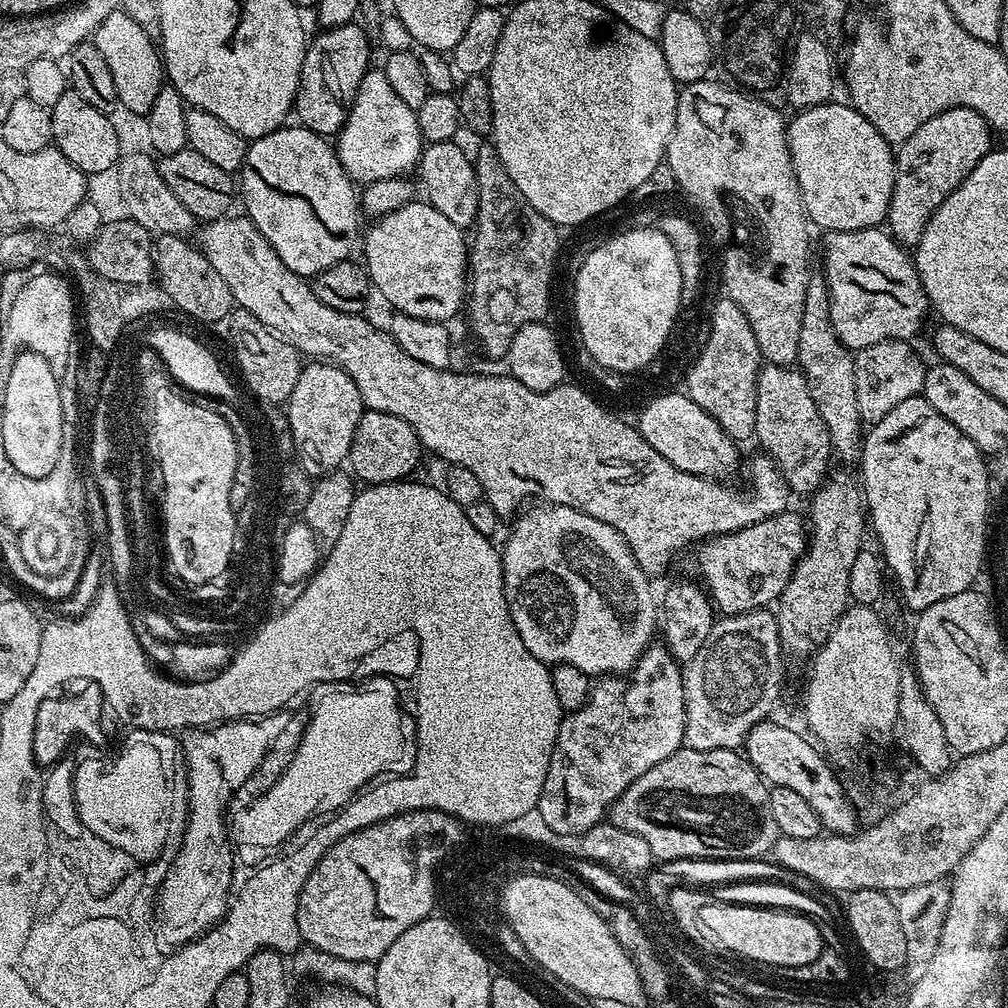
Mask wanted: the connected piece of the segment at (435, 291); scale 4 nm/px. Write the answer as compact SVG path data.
M427 202L403 204L398 210L379 217L369 223L362 236L362 263L368 269L371 287L380 291L380 296L392 310L406 314L410 318L439 320L448 322L456 311L466 304L466 273L470 268L470 248L465 233L450 218L438 214L434 206Z

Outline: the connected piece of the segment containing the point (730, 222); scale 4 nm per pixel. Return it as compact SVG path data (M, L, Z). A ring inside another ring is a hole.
M705 78L696 80L693 84L685 84L679 89L676 98L676 121L674 122L672 137L668 143L666 163L674 174L677 189L688 195L689 202L700 211L701 218L708 223L713 238L720 243L720 248L724 251L720 260L724 263L724 288L728 291L725 292L727 299L733 300L742 310L742 314L746 314L746 318L750 322L750 330L754 330L754 338L758 342L761 357L769 364L777 364L786 368L797 363L798 334L802 334L802 306L806 302L806 286L810 279L810 273L808 273L808 228L810 229L810 221L808 213L804 211L798 178L794 174L792 155L788 149L786 120L780 117L778 109L771 108L764 101L767 99L757 98L739 87L729 86L724 82L719 83L715 84L712 78Z

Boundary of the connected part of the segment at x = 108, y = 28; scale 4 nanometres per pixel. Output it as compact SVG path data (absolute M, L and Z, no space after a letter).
M113 10L101 22L94 35L94 42L98 50L102 50L102 58L106 58L110 74L114 74L118 103L129 110L147 114L150 106L154 106L154 98L158 98L166 80L157 45L150 38L146 38L142 26L138 26L134 18L130 18L122 10Z

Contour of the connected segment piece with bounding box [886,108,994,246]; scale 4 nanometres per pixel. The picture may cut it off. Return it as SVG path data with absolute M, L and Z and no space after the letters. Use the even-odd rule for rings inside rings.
M951 108L942 114L934 114L895 153L896 177L888 207L887 231L901 246L914 246L926 230L926 222L942 206L942 202L963 180L993 151L993 129L978 114L969 108Z

